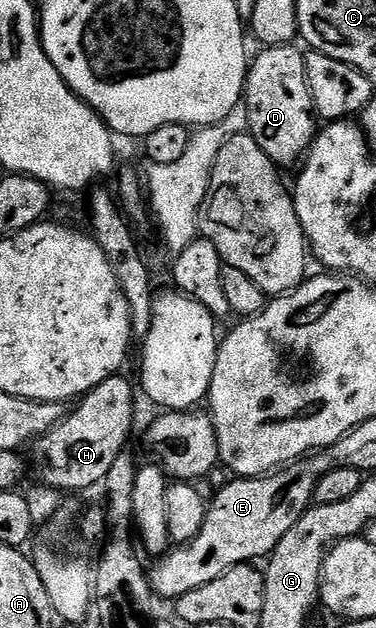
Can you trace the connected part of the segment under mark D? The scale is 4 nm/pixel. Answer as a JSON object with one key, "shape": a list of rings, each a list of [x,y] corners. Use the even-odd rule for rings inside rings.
{"shape":[[[296,44],[291,45],[271,45],[262,48],[261,54],[257,58],[252,58],[245,74],[245,91],[243,94],[243,107],[249,116],[249,131],[255,143],[263,147],[263,151],[268,155],[273,164],[278,167],[284,165],[296,166],[309,151],[309,146],[313,144],[315,128],[315,114],[313,112],[313,100],[307,87],[305,78],[305,53],[297,50]]]}

